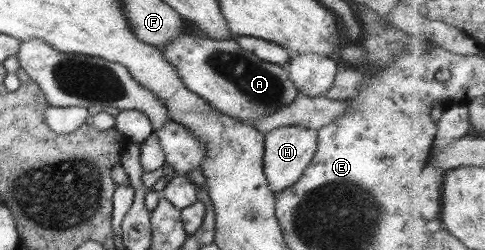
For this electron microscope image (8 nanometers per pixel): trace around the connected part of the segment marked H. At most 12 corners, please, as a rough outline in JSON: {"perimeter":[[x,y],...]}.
{"perimeter":[[317,130],[263,133],[262,171],[276,194],[312,159]]}

